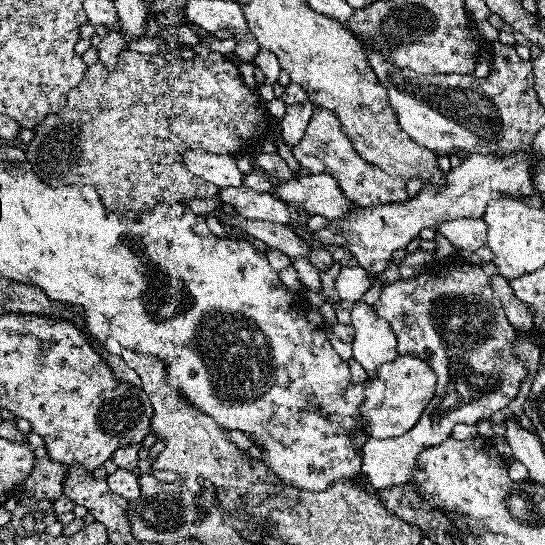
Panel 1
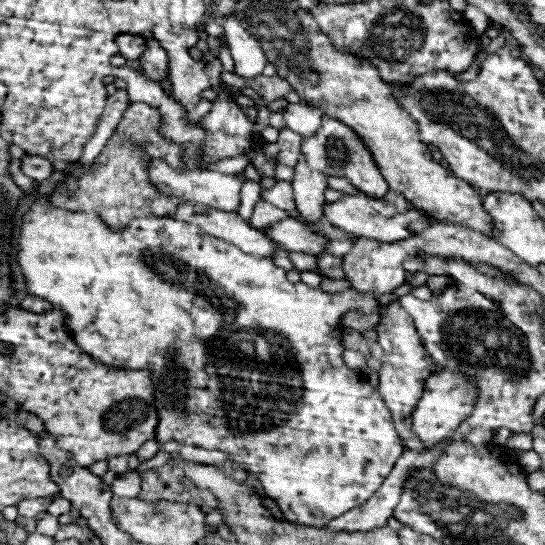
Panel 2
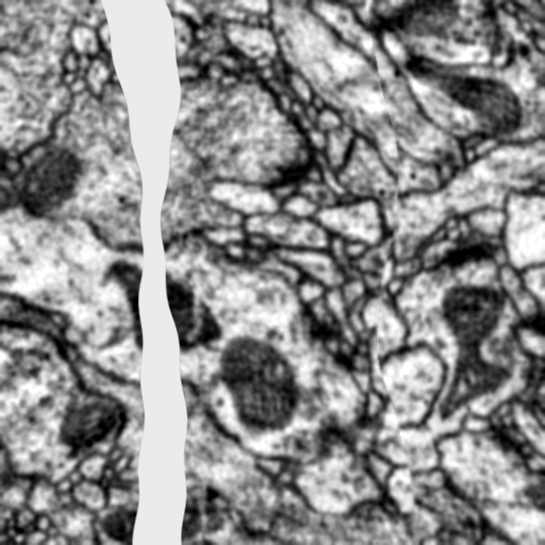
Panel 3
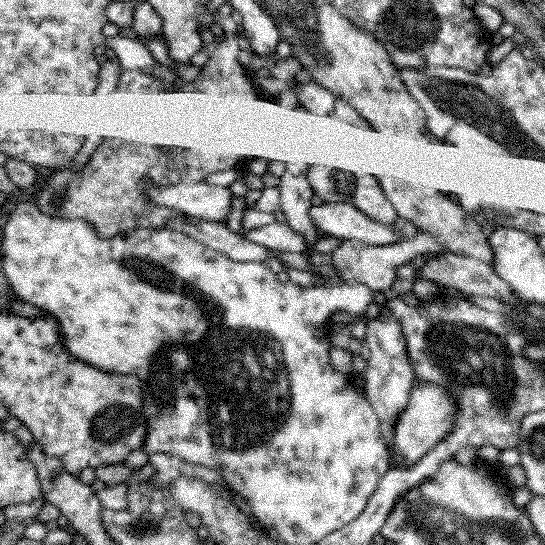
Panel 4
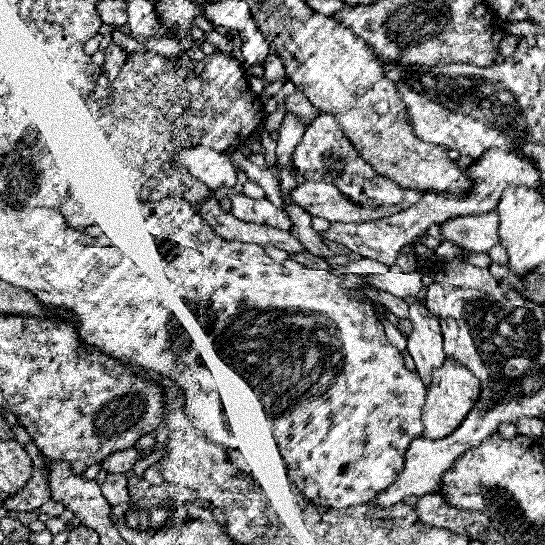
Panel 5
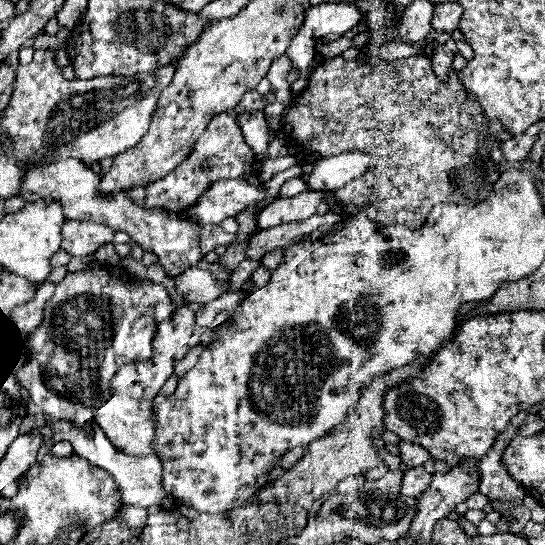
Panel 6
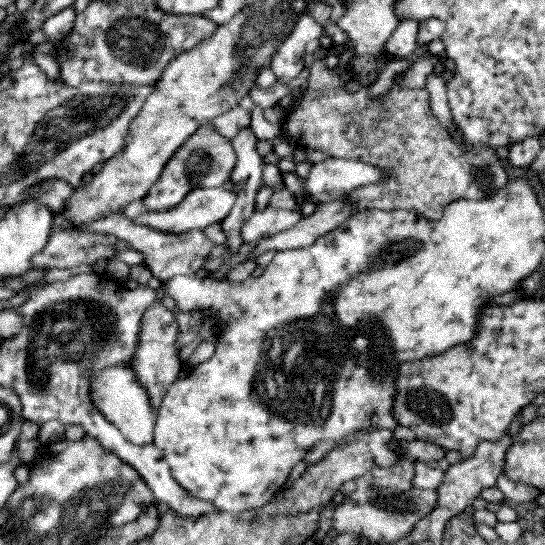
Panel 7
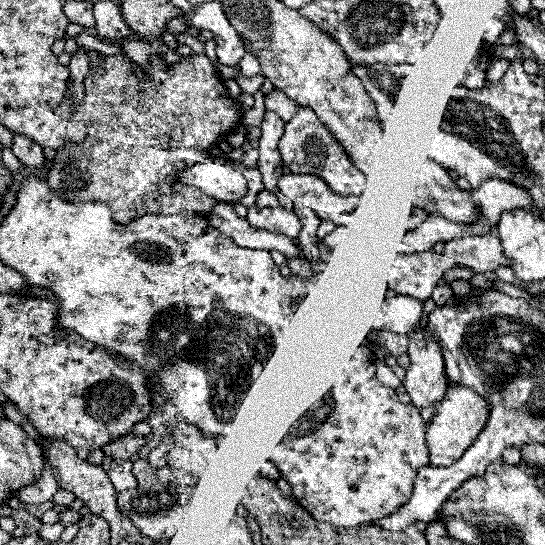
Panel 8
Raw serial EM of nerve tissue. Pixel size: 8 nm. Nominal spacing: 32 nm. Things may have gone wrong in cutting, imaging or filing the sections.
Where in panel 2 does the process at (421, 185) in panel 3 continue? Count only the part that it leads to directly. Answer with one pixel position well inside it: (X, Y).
(337, 151)

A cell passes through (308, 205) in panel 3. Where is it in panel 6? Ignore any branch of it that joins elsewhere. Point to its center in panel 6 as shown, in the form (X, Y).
(293, 188)

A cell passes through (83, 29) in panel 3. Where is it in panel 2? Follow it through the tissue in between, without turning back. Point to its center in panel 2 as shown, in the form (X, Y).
(131, 46)

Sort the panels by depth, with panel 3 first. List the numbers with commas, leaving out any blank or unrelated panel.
3, 1, 6, 5, 8, 7, 4, 2

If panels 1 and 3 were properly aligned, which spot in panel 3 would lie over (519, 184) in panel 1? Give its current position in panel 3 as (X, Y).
(541, 174)

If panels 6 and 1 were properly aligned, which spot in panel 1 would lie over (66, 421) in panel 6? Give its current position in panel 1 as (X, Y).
(483, 417)

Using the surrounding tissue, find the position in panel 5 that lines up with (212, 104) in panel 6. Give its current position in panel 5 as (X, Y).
(336, 102)

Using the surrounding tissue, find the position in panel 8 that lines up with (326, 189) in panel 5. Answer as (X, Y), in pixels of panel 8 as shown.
(309, 179)

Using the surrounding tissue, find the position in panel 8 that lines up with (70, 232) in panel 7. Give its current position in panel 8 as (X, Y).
(479, 237)

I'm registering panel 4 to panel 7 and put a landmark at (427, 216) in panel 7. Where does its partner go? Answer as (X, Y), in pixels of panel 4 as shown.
(114, 234)

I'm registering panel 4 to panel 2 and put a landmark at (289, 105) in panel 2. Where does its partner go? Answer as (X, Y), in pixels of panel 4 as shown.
(303, 87)

